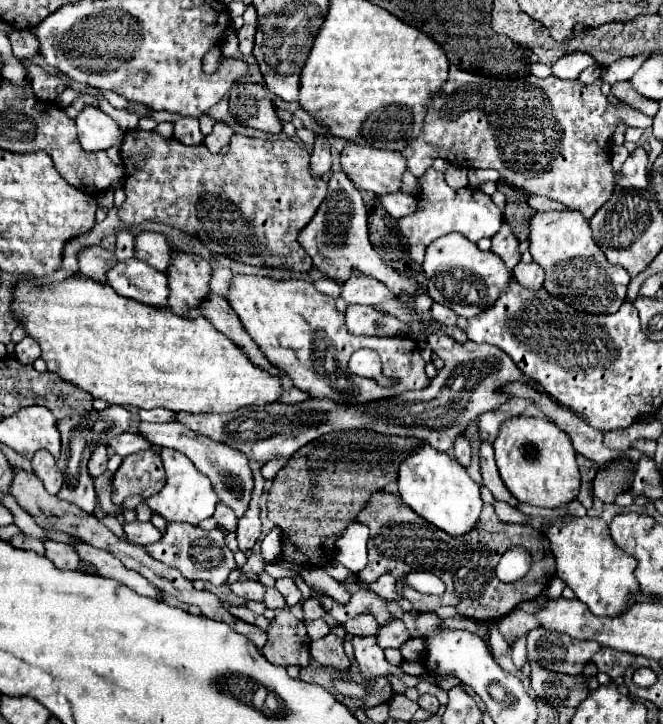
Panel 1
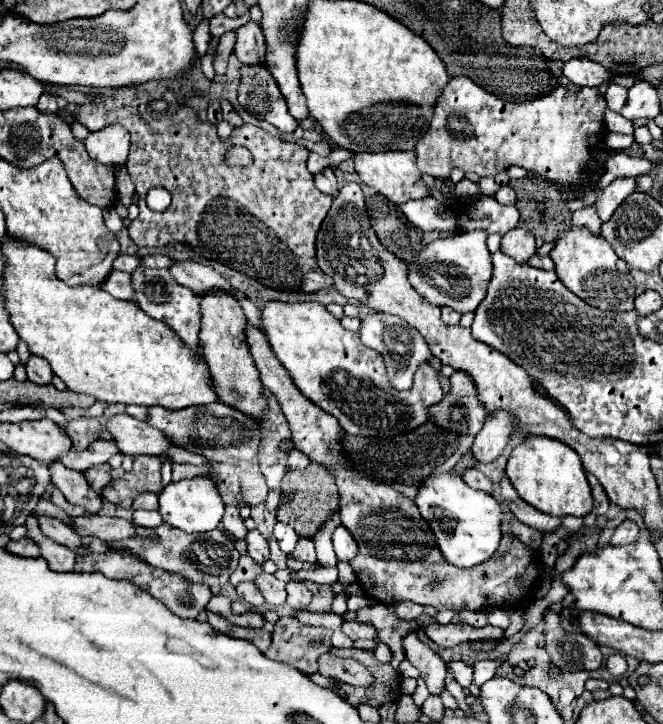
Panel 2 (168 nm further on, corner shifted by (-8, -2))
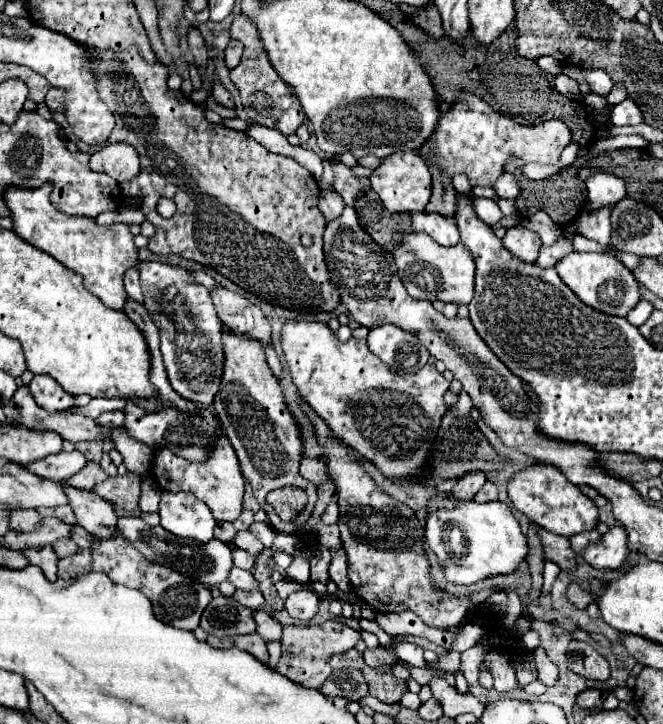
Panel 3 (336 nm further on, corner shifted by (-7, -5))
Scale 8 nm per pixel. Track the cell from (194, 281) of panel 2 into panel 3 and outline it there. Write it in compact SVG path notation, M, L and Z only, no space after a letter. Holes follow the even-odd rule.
M217 288L217 290L211 290L211 298L219 318L233 334L257 340L263 346L271 344L269 320L245 296L235 294L227 288Z

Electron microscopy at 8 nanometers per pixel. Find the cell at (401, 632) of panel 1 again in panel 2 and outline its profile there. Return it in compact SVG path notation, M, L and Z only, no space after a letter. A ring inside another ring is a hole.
M416 631L408 633L402 639L402 649L404 649L404 657L426 679L430 693L440 693L444 689L444 677L446 677L446 663L442 661L442 657L436 655L424 641L420 641Z

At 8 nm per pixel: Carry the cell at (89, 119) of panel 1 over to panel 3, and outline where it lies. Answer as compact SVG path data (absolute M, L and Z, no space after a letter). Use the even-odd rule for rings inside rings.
M109 144L95 152L89 162L91 170L105 172L119 184L135 178L139 174L139 156L129 144Z

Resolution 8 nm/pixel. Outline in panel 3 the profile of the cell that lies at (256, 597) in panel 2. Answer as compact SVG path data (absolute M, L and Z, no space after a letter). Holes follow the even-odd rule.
M235 590L233 598L239 604L243 604L243 606L247 606L251 610L259 610L265 604L265 598L263 598L263 594L259 590Z

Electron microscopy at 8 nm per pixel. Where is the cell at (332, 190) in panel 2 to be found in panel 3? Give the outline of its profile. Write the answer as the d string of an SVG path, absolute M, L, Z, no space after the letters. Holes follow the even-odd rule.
M323 192L319 196L319 210L321 210L325 222L331 222L331 220L339 218L343 208L345 208L343 198L337 192Z

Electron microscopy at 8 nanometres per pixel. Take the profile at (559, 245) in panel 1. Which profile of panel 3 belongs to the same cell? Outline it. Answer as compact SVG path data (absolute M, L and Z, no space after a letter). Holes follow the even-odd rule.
M571 252L563 258L557 266L559 278L575 292L575 296L605 314L613 316L627 316L629 310L637 306L639 298L639 284L631 270L627 270L615 256L611 254L591 254L591 252Z

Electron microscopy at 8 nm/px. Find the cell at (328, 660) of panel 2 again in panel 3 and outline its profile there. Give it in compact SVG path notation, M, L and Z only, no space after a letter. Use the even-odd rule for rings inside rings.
M355 668L333 670L331 676L321 686L321 692L327 698L347 698L349 702L359 702L359 698L367 696L367 686L363 684L363 674Z

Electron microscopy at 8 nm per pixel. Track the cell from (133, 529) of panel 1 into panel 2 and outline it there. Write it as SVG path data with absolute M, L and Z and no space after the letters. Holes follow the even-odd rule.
M102 515L76 517L76 519L72 519L72 527L82 537L96 535L104 541L126 541L126 539L132 539L136 533L134 521L118 519L118 517L102 517Z

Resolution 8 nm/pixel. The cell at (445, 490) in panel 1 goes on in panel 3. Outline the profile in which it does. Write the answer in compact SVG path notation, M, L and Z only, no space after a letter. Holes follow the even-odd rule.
M463 502L453 510L437 510L427 516L425 534L439 564L445 568L445 578L453 584L469 586L497 574L513 574L527 558L529 546L519 522L503 502Z

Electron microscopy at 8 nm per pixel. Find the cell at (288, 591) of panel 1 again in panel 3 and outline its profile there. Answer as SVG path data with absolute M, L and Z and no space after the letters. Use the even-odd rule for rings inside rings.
M303 588L299 592L293 592L285 600L285 608L287 608L287 612L289 612L291 618L301 620L301 622L307 622L307 620L311 620L317 614L319 600L321 598L311 588Z

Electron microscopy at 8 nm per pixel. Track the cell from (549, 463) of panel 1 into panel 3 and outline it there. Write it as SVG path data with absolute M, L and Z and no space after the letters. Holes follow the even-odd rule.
M533 464L517 472L509 482L509 498L513 506L531 522L565 538L571 538L585 530L593 530L597 526L597 506L555 466Z

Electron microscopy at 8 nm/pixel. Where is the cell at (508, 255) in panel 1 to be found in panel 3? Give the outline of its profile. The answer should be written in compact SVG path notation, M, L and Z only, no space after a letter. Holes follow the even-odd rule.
M517 226L517 228L509 228L505 238L503 238L503 246L513 252L519 260L525 262L535 262L539 256L539 248L541 248L541 238L537 232L525 228L525 226Z

